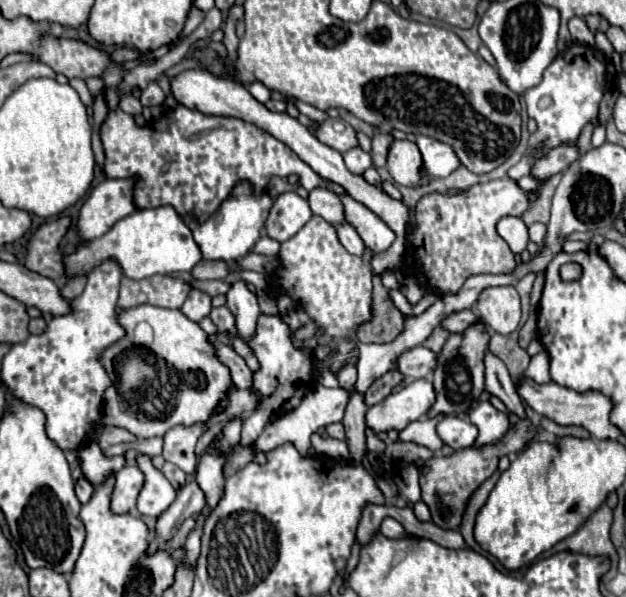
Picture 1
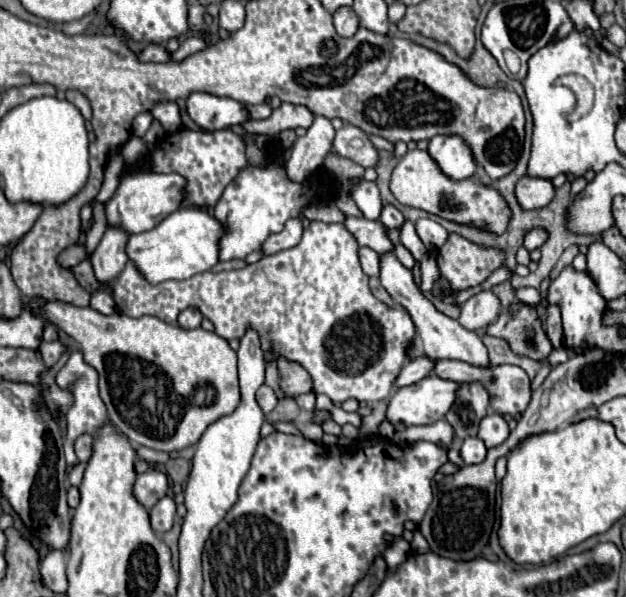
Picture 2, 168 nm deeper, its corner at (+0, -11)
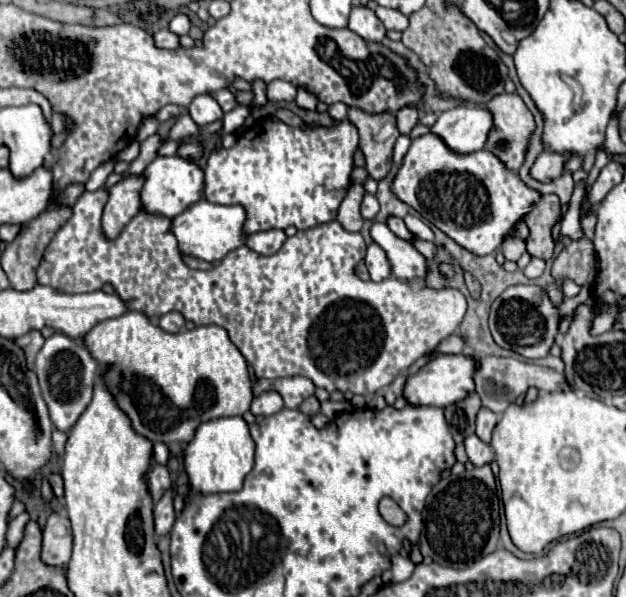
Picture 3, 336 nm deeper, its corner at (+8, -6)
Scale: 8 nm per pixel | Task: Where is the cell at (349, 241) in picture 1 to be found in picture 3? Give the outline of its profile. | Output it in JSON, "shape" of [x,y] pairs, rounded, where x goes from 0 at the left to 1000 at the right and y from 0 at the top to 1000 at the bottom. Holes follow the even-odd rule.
{"shape":[[[591,409],[588,419],[585,419],[581,439],[585,439],[588,459],[591,459],[591,466],[597,472],[610,472],[610,469],[617,469],[617,466],[626,462],[623,446],[620,446],[620,436],[617,436],[617,425],[613,425],[613,419],[607,419],[607,412]]]}

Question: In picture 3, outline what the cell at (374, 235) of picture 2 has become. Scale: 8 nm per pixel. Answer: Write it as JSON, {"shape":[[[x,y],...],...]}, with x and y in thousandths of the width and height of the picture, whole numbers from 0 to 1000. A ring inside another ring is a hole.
{"shape":[[[594,372],[591,395],[617,422],[626,459],[633,466],[658,469],[681,462],[681,432],[668,419],[661,419],[655,405],[626,392],[626,385],[620,385],[617,375]]]}

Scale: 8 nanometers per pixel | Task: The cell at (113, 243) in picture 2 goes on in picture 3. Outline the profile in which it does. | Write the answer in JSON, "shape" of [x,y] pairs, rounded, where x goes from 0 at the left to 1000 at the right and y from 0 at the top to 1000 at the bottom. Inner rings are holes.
{"shape":[[[208,295],[176,315],[176,332],[173,332],[173,338],[166,345],[166,358],[163,358],[163,389],[173,402],[188,399],[192,389],[198,385],[198,379],[220,358],[224,332],[217,332],[217,318],[224,318],[224,295]]]}

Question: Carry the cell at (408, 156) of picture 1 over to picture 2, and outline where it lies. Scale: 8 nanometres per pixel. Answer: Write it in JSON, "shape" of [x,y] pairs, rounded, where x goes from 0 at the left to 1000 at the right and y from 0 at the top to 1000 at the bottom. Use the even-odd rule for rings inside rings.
{"shape":[[[671,250],[652,253],[636,270],[636,276],[629,280],[629,290],[626,290],[623,320],[642,343],[674,350],[681,357],[700,360],[700,363],[725,370],[725,374],[786,387],[792,394],[802,394],[808,387],[812,370],[818,363],[818,353],[799,320],[770,307],[760,296],[738,300],[738,303],[716,300],[716,293],[709,293],[703,286],[703,280],[696,280],[696,270],[684,260],[684,253],[671,253]]]}

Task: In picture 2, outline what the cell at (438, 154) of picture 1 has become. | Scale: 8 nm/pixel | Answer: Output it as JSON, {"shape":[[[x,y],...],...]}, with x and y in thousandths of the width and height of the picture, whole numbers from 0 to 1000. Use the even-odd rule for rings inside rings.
{"shape":[[[696,226],[687,233],[684,256],[703,276],[703,283],[722,300],[748,300],[764,280],[754,266],[754,250],[735,226]]]}

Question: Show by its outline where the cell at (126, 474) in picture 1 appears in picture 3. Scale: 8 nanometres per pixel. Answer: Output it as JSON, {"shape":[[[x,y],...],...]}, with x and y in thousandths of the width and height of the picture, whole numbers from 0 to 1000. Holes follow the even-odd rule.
{"shape":[[[246,777],[233,794],[230,794],[230,804],[240,817],[240,831],[246,834],[246,841],[252,841],[259,834],[259,827],[272,817],[272,794],[268,794],[268,784],[259,781],[259,777]]]}

